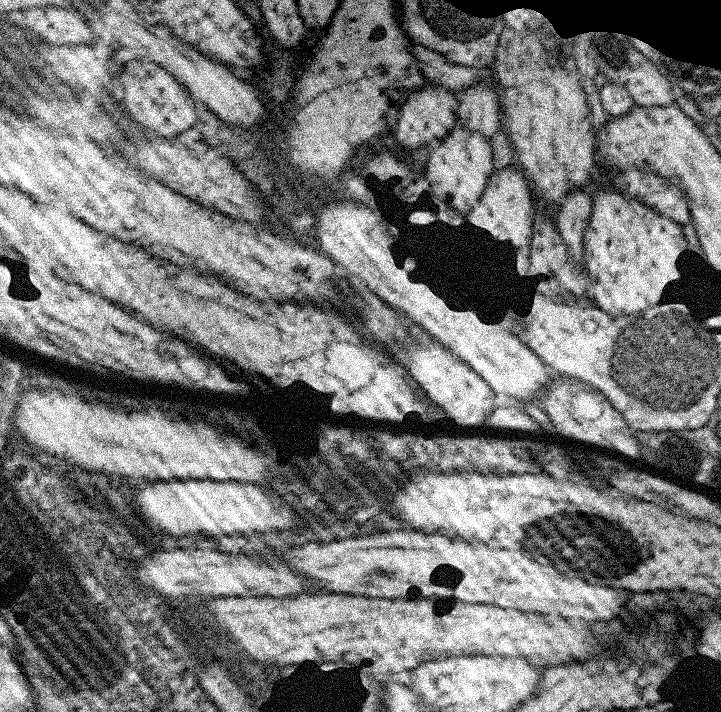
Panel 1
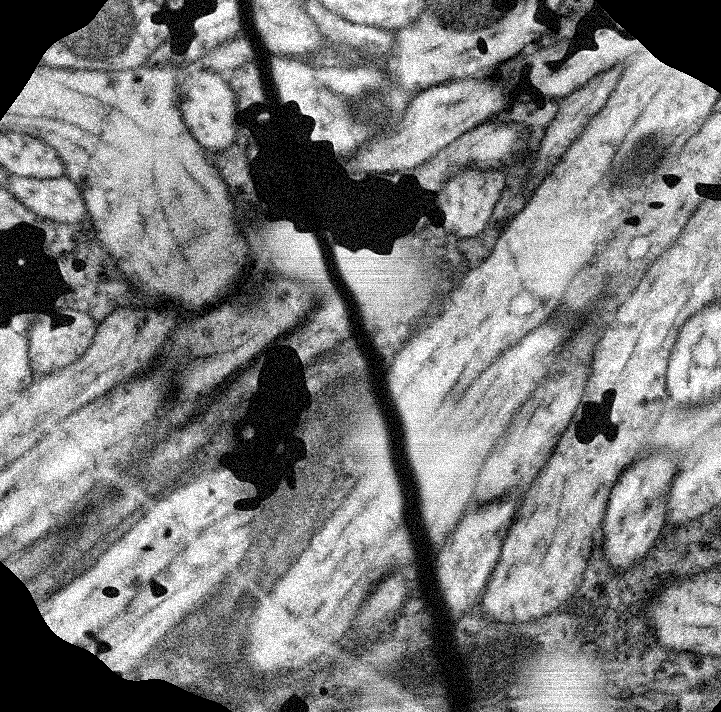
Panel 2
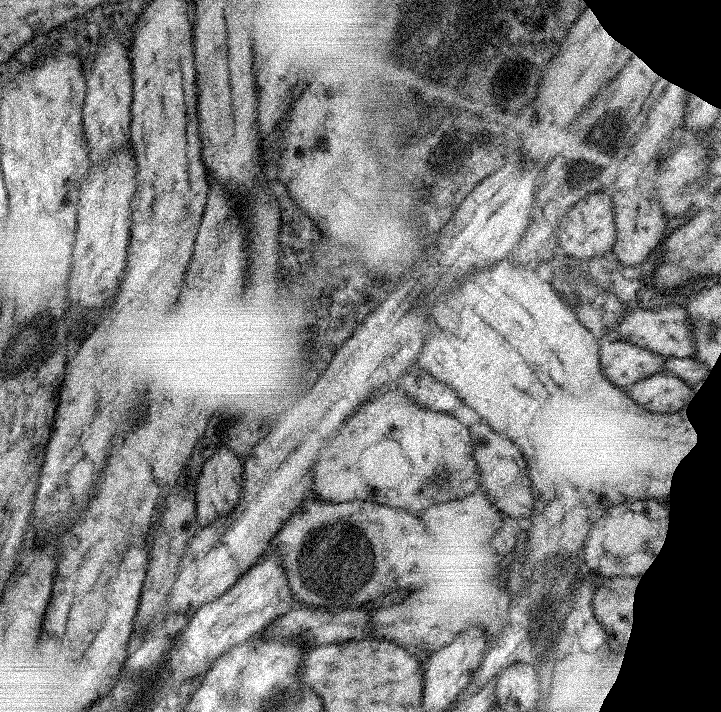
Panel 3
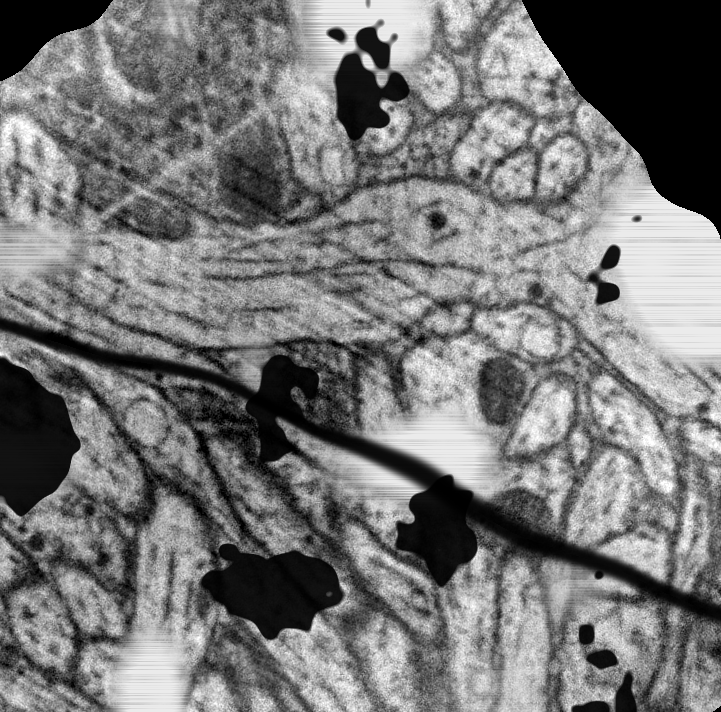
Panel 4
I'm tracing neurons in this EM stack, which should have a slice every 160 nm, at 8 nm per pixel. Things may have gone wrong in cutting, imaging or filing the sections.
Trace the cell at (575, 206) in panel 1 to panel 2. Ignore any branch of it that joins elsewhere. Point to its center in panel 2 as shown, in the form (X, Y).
(376, 41)

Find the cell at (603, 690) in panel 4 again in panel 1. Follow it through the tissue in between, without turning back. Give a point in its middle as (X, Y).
(664, 369)

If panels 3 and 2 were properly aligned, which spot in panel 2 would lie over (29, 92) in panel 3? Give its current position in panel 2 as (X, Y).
(522, 651)

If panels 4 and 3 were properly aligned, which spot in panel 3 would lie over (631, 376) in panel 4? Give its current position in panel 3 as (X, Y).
(516, 574)

